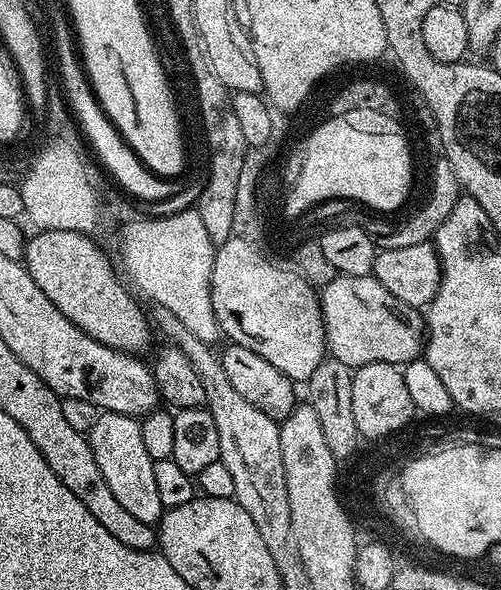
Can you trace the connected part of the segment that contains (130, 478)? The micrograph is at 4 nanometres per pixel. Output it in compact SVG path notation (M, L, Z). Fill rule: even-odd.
M105 411L97 414L92 428L86 433L90 449L94 449L94 461L98 461L98 469L102 469L102 477L106 477L106 485L118 497L118 502L138 521L159 524L160 516L166 508L159 497L157 482L154 479L154 460L146 453L146 445L142 442L140 419Z

